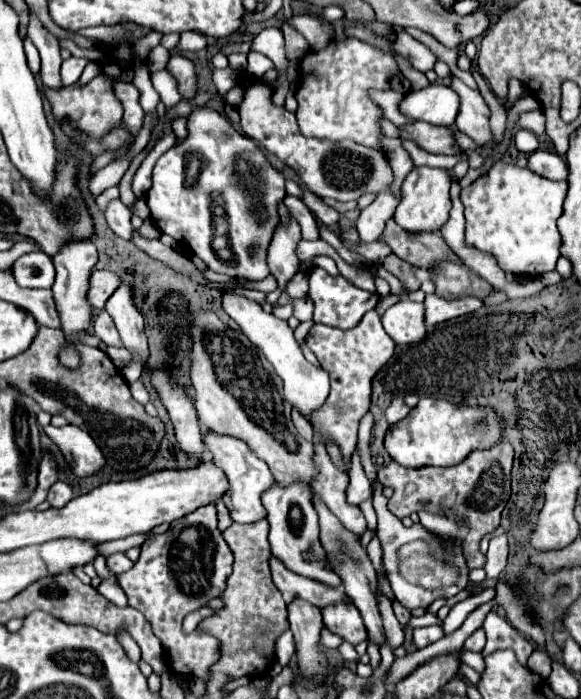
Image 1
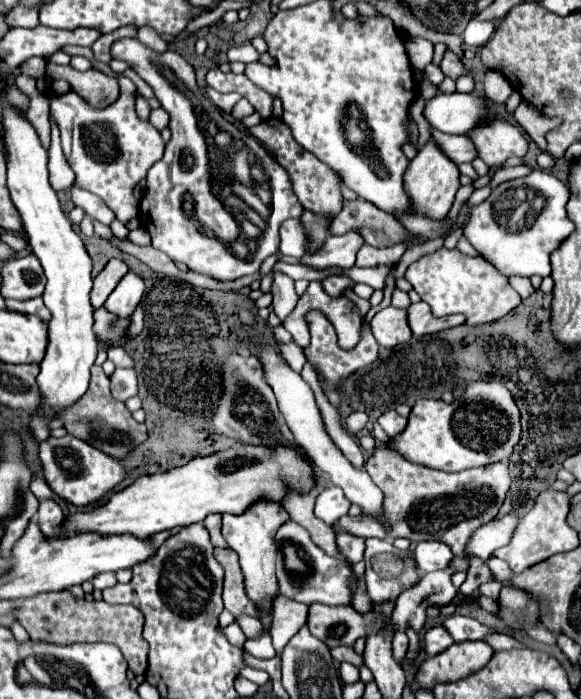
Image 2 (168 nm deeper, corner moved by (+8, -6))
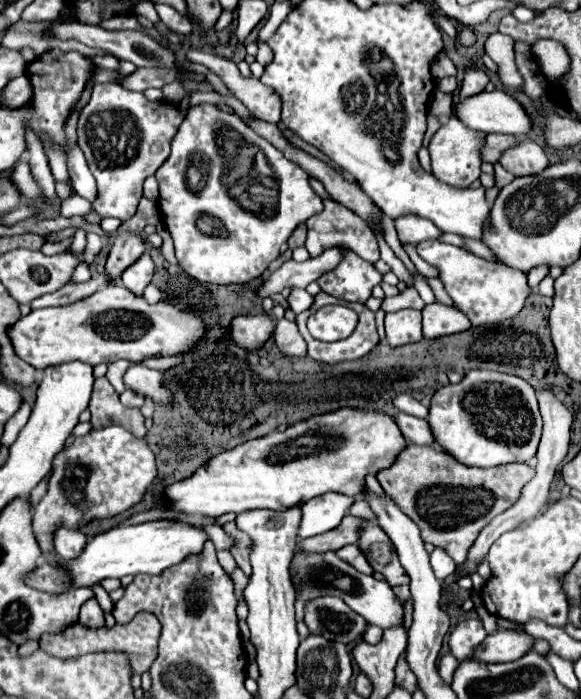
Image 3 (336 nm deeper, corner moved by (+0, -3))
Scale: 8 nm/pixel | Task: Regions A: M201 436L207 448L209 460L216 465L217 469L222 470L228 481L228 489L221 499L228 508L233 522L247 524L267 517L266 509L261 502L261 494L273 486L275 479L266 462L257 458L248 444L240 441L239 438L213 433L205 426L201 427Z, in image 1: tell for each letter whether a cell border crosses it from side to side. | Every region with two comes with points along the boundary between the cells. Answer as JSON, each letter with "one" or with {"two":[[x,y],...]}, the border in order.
{"A":"one"}

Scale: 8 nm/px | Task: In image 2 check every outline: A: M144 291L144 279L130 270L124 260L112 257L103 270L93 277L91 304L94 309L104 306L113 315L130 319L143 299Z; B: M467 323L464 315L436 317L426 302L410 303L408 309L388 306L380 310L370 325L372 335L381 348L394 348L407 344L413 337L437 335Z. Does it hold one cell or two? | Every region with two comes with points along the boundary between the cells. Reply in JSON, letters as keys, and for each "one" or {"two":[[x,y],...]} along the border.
{"A":{"two":[[130,270],[111,290],[104,300],[104,305]]},"B":{"two":[[407,309],[407,322],[413,336]]}}

